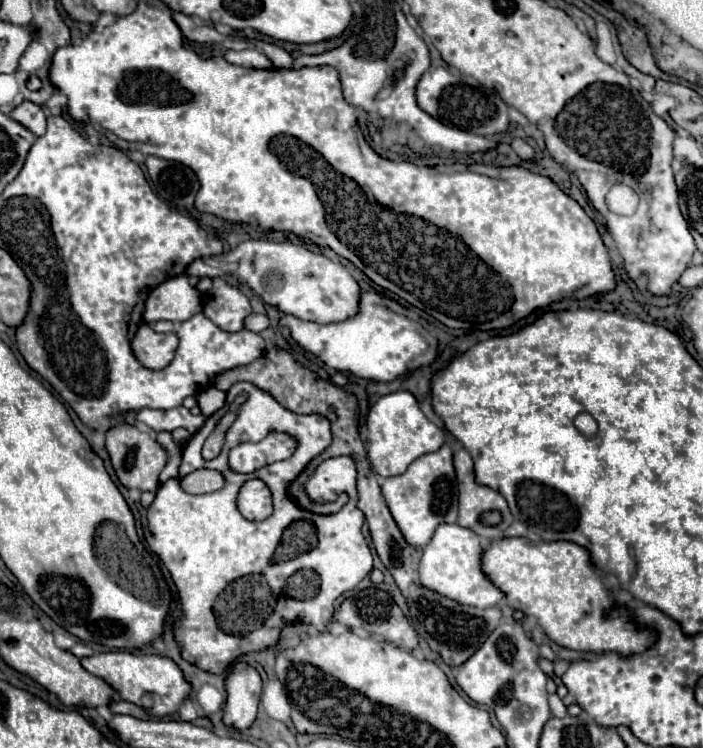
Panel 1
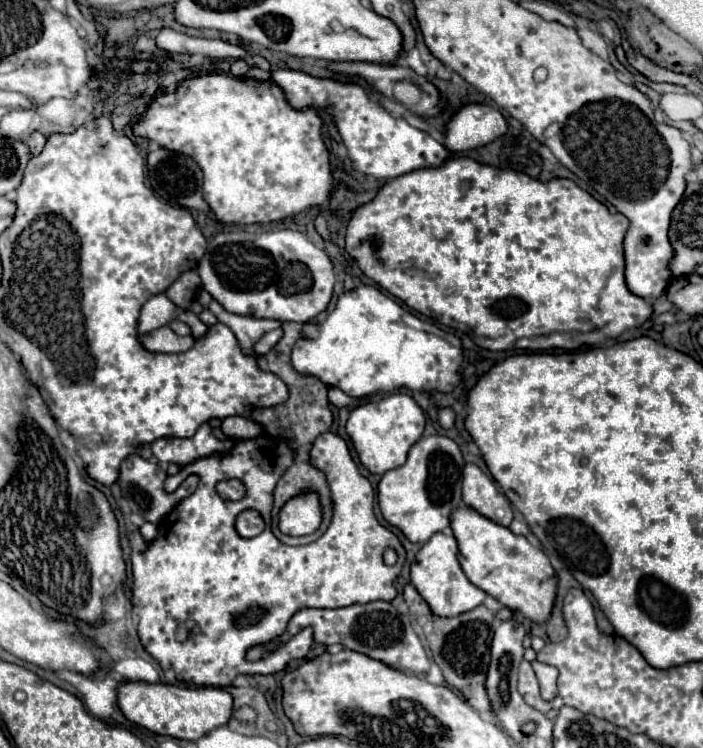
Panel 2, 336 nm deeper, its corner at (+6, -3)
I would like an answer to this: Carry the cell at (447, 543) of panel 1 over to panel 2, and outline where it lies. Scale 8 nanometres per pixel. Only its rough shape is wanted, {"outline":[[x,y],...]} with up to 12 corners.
{"outline":[[452,534],[418,550],[410,580],[436,616],[480,606],[486,594],[460,568]]}

